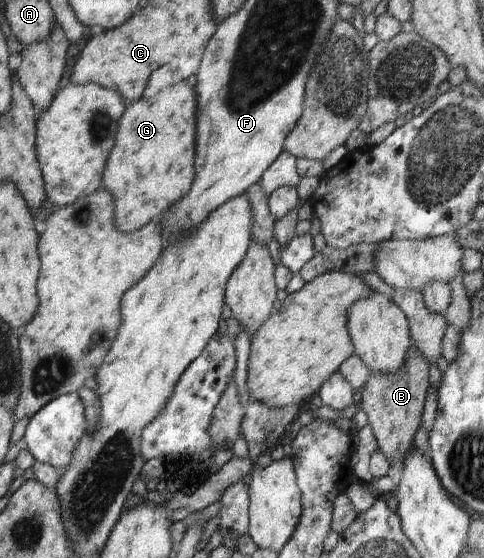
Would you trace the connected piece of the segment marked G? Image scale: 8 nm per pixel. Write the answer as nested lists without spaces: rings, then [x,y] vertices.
[[[161,67],[151,73],[145,93],[139,103],[133,103],[125,109],[119,119],[119,129],[115,137],[115,147],[107,159],[103,171],[102,188],[109,191],[115,199],[115,227],[121,233],[132,233],[143,228],[151,221],[158,220],[171,209],[175,199],[189,193],[195,179],[195,153],[197,151],[197,99],[193,93],[193,84],[173,81],[169,67]]]

